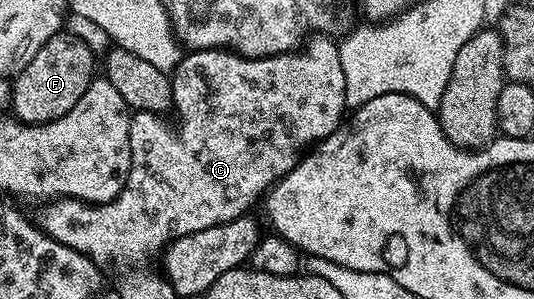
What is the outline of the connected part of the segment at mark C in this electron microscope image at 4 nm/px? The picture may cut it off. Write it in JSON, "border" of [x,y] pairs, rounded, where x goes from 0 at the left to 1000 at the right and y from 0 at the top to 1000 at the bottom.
{"border":[[[588,114],[588,124],[584,124],[566,164],[560,157],[556,167],[515,181],[511,187],[448,187],[444,174],[436,167],[425,167],[421,161],[382,161],[376,167],[350,171],[346,184],[343,184],[341,204],[333,214],[333,224],[322,254],[322,278],[326,284],[324,358],[330,365],[330,375],[333,361],[333,388],[337,398],[341,398],[341,405],[337,405],[333,415],[333,441],[324,428],[322,418],[316,415],[315,405],[311,405],[311,395],[305,395],[294,375],[268,375],[264,368],[253,371],[243,391],[243,579],[240,582],[236,619],[232,622],[232,635],[227,642],[227,649],[223,649],[223,656],[210,676],[202,676],[200,682],[159,682],[154,669],[105,669],[88,679],[84,692],[81,692],[86,699],[82,699],[79,709],[79,736],[75,732],[75,759],[79,773],[88,776],[88,783],[94,786],[94,793],[105,809],[112,809],[120,823],[135,823],[135,836],[157,846],[157,853],[161,853],[167,870],[174,870],[176,880],[185,890],[197,890],[200,900],[204,900],[202,893],[243,896],[249,890],[249,883],[270,880],[272,870],[287,849],[287,843],[301,846],[305,833],[309,833],[311,819],[320,816],[320,809],[326,803],[333,803],[339,796],[339,789],[350,789],[352,783],[373,776],[384,763],[395,763],[406,749],[425,749],[442,729],[463,719],[463,712],[470,706],[468,692],[472,692],[474,682],[481,676],[481,669],[485,679],[485,672],[496,659],[498,645],[504,642],[506,629],[513,612],[517,612],[517,605],[521,605],[524,595],[532,595],[532,582],[539,582],[552,555],[556,555],[560,535],[566,532],[575,498],[594,482],[599,468],[612,468],[620,448],[624,448],[625,438],[629,438],[629,431],[644,411],[644,391],[652,375],[648,358],[648,304],[644,301],[644,221],[637,221],[637,167],[633,164],[633,147],[627,144],[627,137],[618,137],[618,130],[620,124],[610,114]]]}

